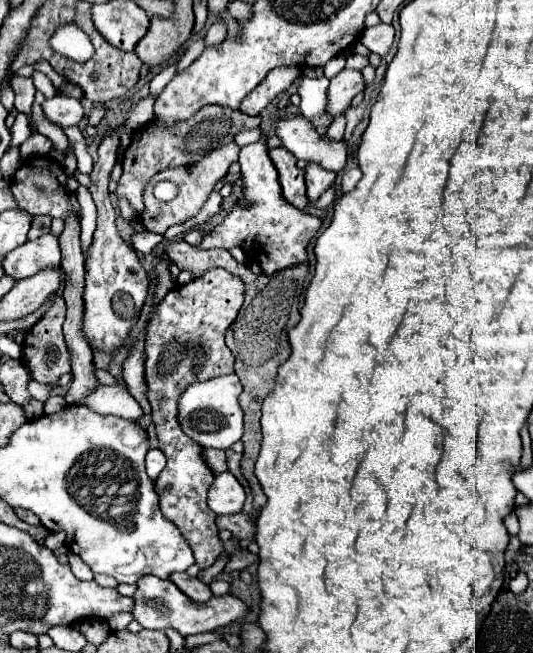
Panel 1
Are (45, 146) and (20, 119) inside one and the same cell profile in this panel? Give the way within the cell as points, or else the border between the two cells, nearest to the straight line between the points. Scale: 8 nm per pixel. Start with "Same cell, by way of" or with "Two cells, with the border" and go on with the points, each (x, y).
Two cells, with the border (20, 146), (35, 131)

